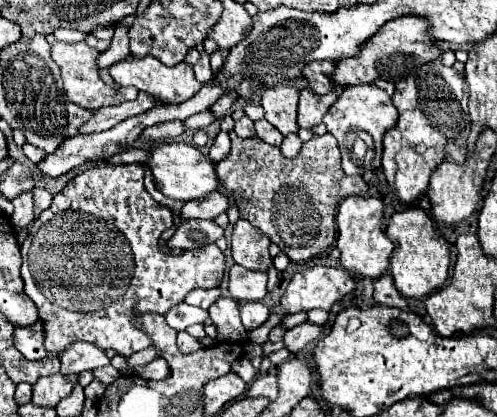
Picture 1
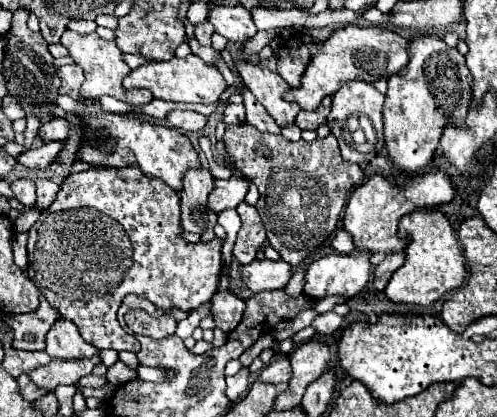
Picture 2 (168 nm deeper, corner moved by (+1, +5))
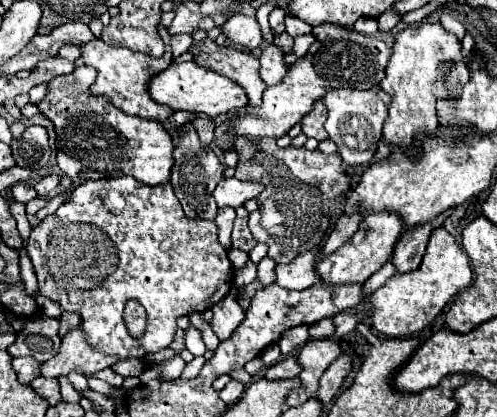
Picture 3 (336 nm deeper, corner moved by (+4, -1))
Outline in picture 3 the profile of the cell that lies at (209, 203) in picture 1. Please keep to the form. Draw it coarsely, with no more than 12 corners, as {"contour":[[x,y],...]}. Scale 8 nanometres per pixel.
{"contour":[[223,179],[217,207],[241,207],[263,191],[261,183]]}

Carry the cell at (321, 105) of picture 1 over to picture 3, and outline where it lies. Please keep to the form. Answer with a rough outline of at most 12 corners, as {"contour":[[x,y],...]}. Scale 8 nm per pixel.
{"contour":[[323,101],[303,117],[301,131],[317,141],[327,139],[323,127],[327,109]]}

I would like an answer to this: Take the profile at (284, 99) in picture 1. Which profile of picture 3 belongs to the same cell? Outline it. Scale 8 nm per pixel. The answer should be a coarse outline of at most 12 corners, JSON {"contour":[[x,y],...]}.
{"contour":[[211,39],[191,47],[195,63],[239,83],[259,107],[267,85],[259,61]]}

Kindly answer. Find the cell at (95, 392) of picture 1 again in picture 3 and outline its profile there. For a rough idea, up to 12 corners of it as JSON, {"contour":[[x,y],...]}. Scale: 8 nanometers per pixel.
{"contour":[[68,375],[69,383],[83,395],[89,389],[87,377],[77,375]]}

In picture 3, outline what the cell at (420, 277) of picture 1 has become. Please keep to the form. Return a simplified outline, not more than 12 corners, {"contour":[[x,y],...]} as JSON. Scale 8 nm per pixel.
{"contour":[[445,227],[431,231],[415,271],[367,301],[387,337],[429,327],[471,285],[469,257]]}

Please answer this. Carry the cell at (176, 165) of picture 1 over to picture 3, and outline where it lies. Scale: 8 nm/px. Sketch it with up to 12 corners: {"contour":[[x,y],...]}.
{"contour":[[57,75],[37,103],[75,183],[171,179],[173,139]]}

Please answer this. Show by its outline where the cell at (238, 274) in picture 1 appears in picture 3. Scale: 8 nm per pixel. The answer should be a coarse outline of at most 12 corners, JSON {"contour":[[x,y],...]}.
{"contour":[[305,251],[275,267],[275,285],[289,291],[317,283],[315,257]]}

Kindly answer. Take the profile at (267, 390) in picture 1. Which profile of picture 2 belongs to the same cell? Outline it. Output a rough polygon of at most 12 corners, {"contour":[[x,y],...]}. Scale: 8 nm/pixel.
{"contour":[[288,357],[274,359],[260,371],[266,383],[288,383],[292,367]]}

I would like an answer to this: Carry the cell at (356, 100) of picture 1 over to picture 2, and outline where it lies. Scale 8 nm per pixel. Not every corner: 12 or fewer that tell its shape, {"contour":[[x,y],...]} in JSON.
{"contour":[[348,81],[332,97],[328,127],[342,131],[350,115],[366,113],[382,147],[384,95]]}

